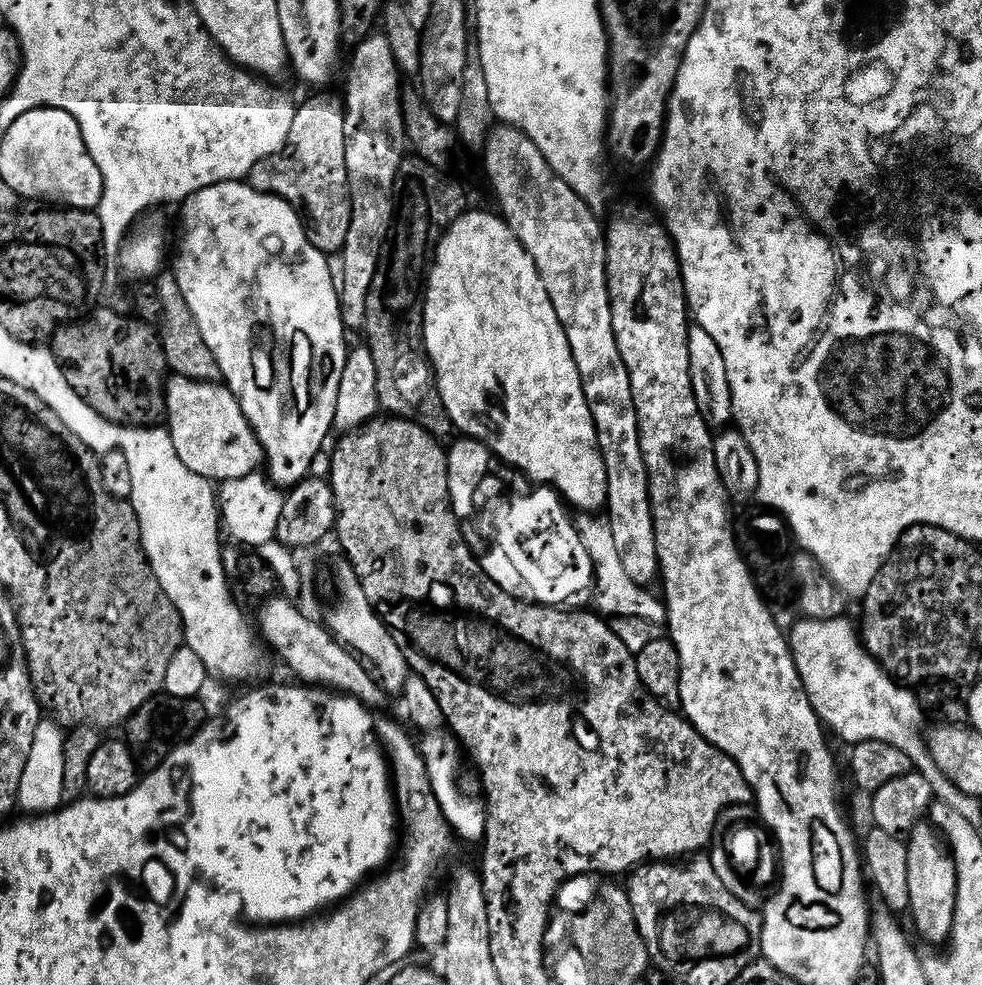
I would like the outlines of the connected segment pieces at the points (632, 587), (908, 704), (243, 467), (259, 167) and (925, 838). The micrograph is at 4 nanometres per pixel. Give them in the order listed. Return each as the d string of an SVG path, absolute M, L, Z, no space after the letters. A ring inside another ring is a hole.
M584 516L580 522L578 520L576 529L593 564L592 601L596 604L595 609L604 616L640 617L647 621L663 621L666 616L665 605L657 597L656 601L647 589L633 583L622 570L620 556L614 546L613 534L607 521L594 522L588 518L591 517Z
M844 618L824 620L824 628L816 628L810 634L812 653L809 654L808 660L812 663L812 673L809 676L807 673L806 680L809 685L816 684L817 690L820 691L811 693L812 708L829 729L832 727L842 739L848 740L847 742L878 738L878 742L890 742L890 746L901 746L900 735L910 731L914 726L912 696L908 692L880 692L884 688L884 683L889 683L890 677L880 667L880 663L865 650L860 642L857 629L853 625L851 628L845 620ZM848 684L872 684L872 688L876 692L844 692L847 690Z
M175 374L167 377L162 393L163 411L168 411L166 429L178 458L194 473L211 482L240 480L262 464L262 449L231 392L219 383L192 380Z
M312 96L295 105L290 134L284 147L274 156L255 164L246 177L256 192L273 192L273 197L286 200L302 209L308 239L319 252L339 253L344 245L351 209L346 187L346 158L343 157L344 111L341 101Z
M916 824L906 837L908 845L908 881L910 902L908 912L916 928L932 944L943 945L952 934L952 919L956 909L956 864L941 833L932 824Z

